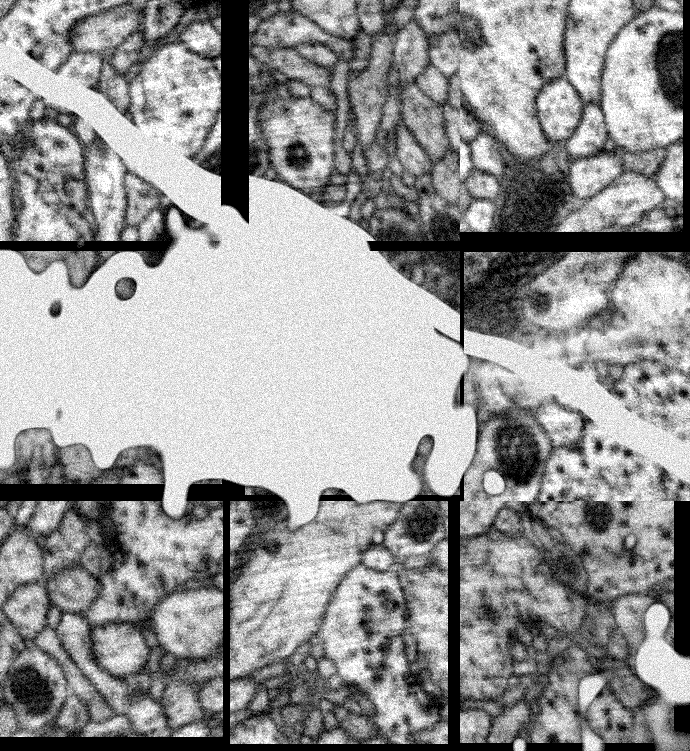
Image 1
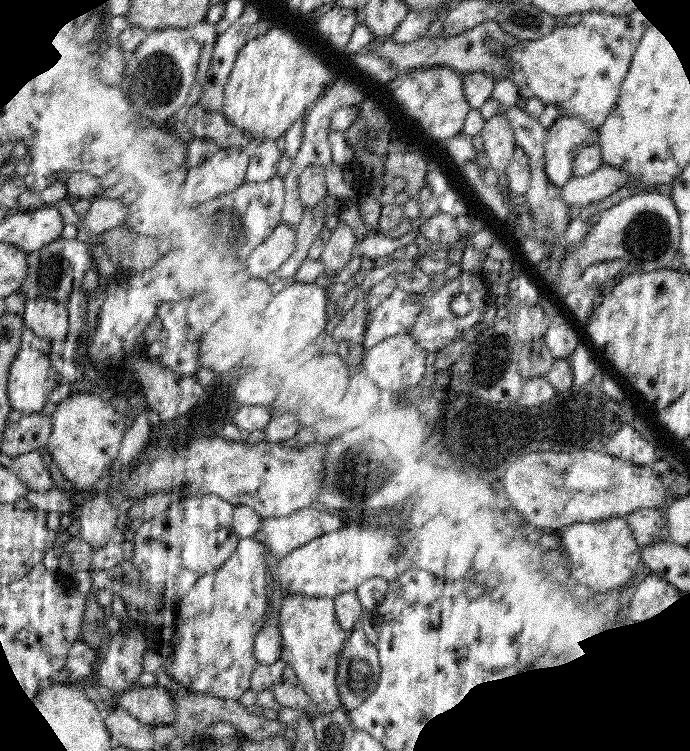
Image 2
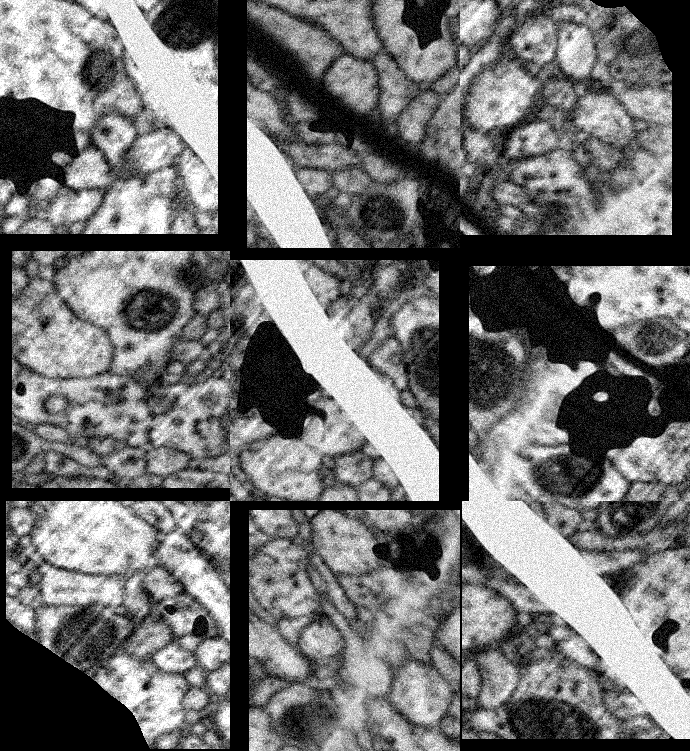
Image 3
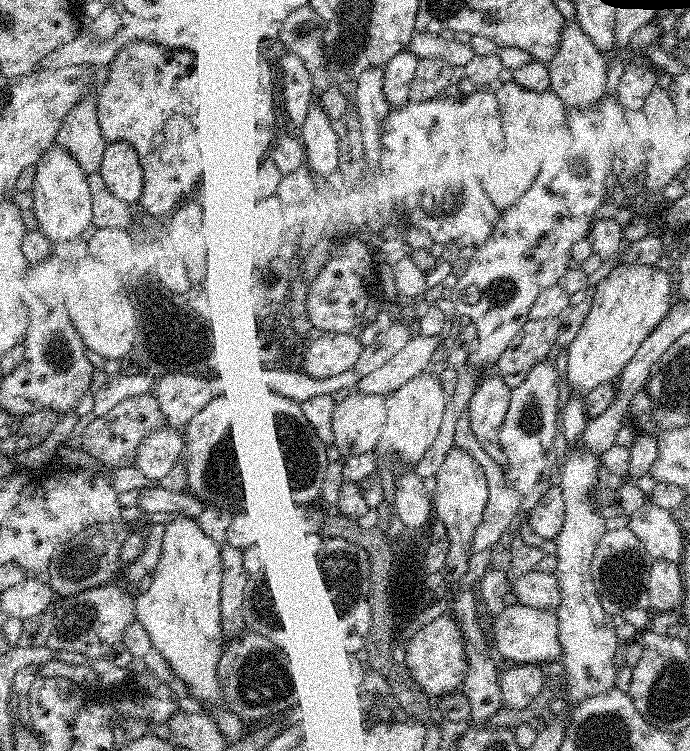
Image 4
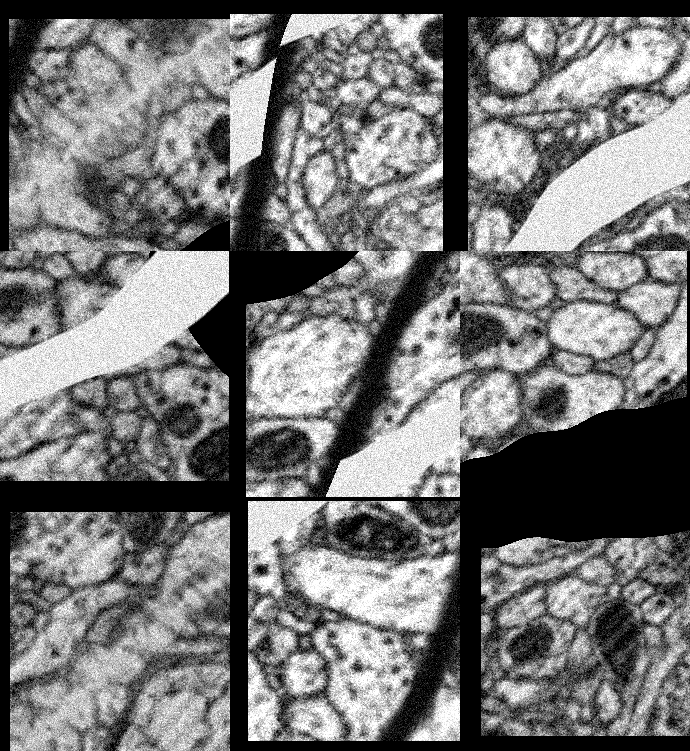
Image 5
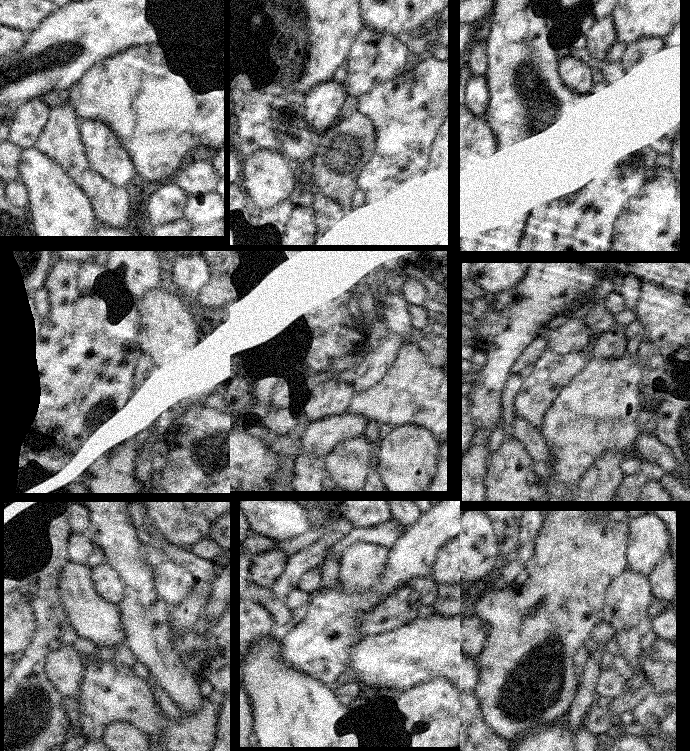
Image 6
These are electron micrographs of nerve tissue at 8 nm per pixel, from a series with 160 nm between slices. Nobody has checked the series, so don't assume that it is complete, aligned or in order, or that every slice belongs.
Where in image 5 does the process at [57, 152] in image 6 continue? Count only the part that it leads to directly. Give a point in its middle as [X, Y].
[652, 302]

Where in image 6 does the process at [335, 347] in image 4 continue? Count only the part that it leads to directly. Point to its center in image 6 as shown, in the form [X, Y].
[331, 398]

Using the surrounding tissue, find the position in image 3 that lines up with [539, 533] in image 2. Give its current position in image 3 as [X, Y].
[470, 161]

